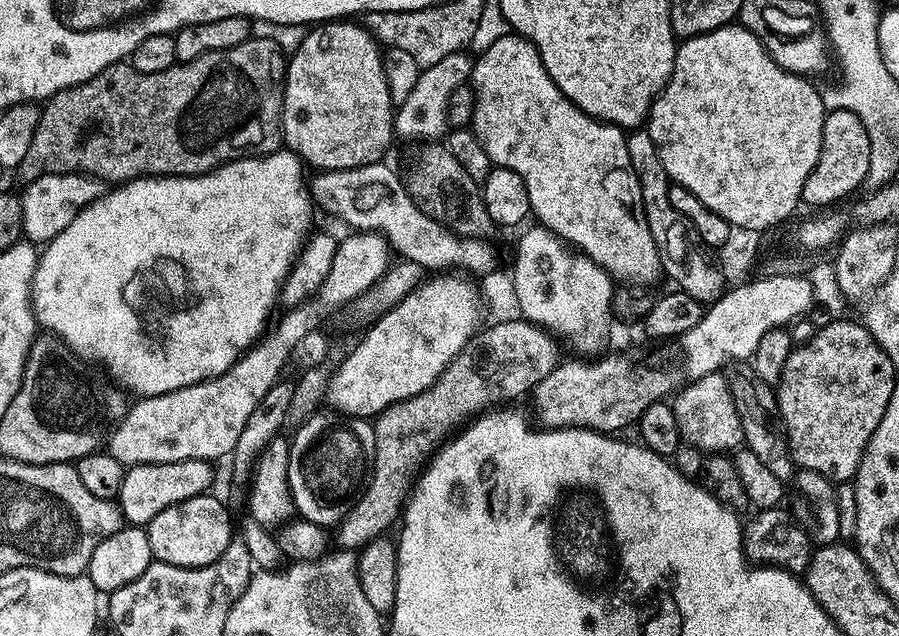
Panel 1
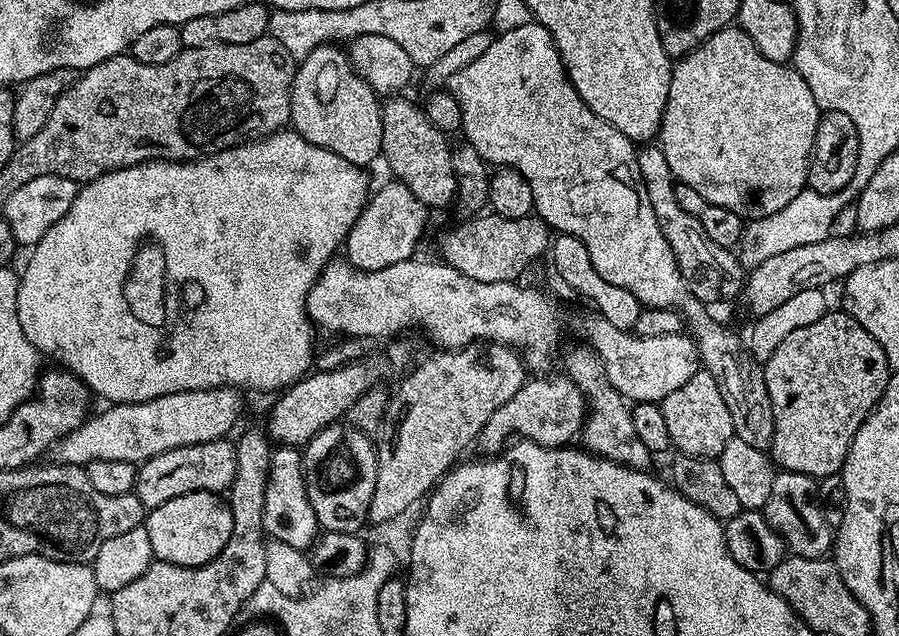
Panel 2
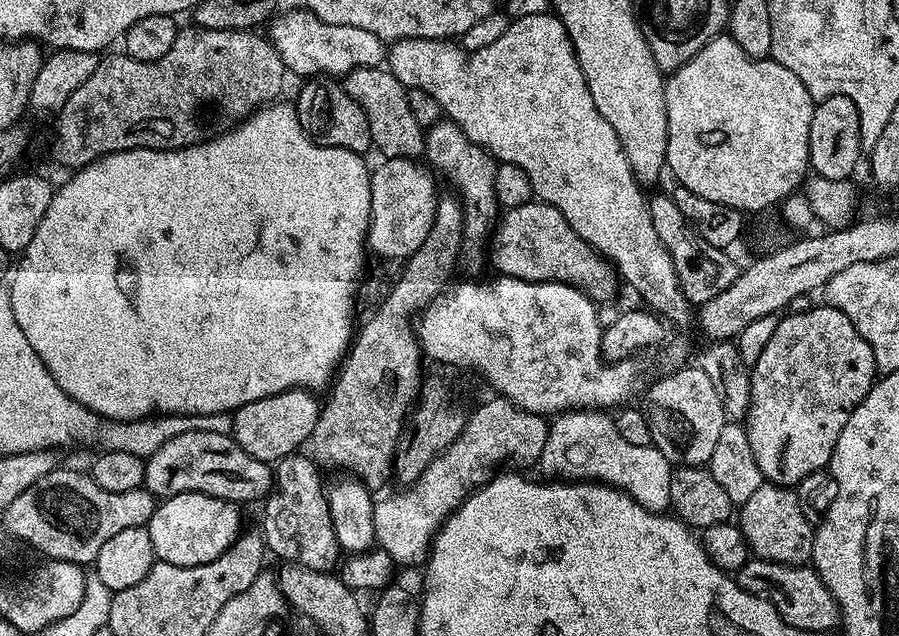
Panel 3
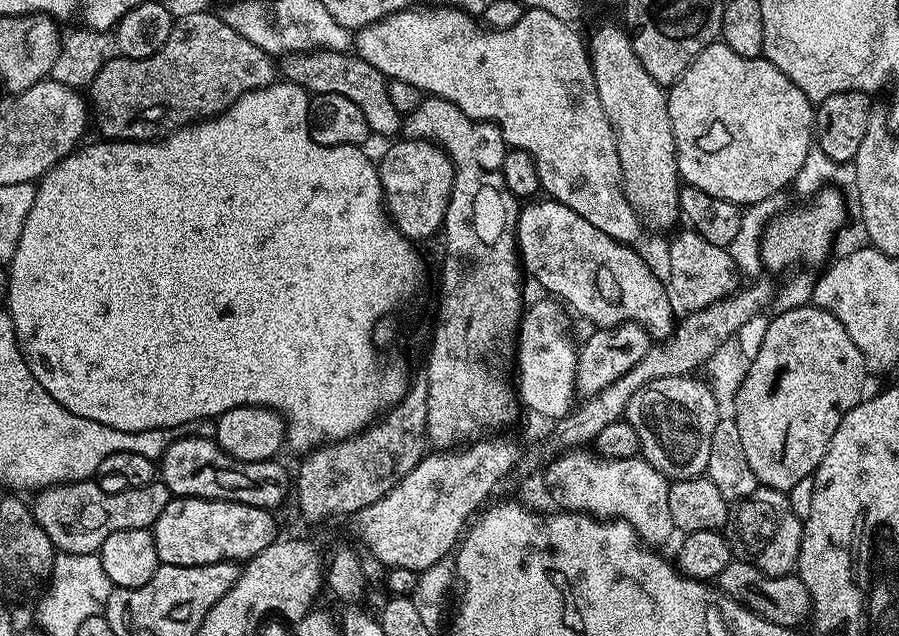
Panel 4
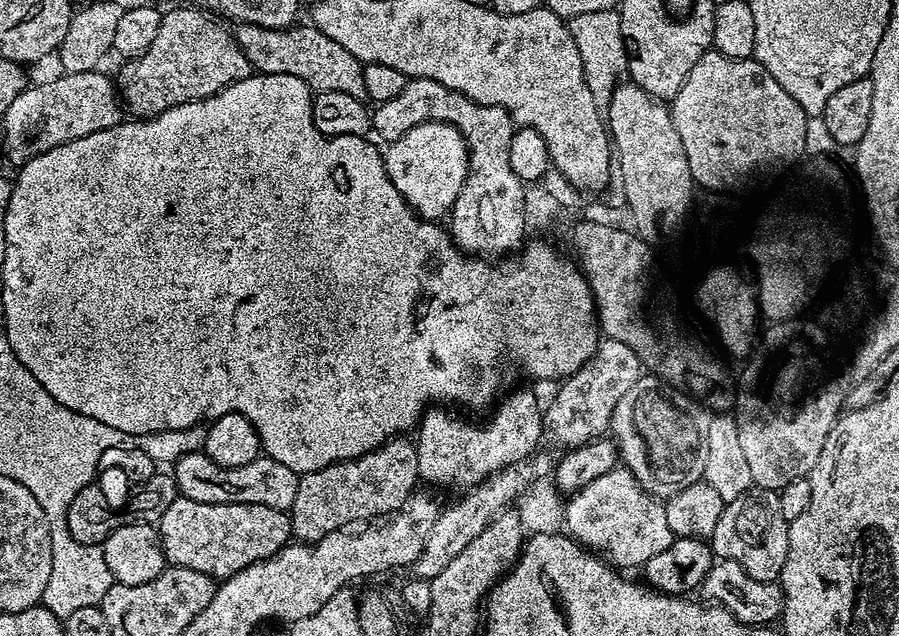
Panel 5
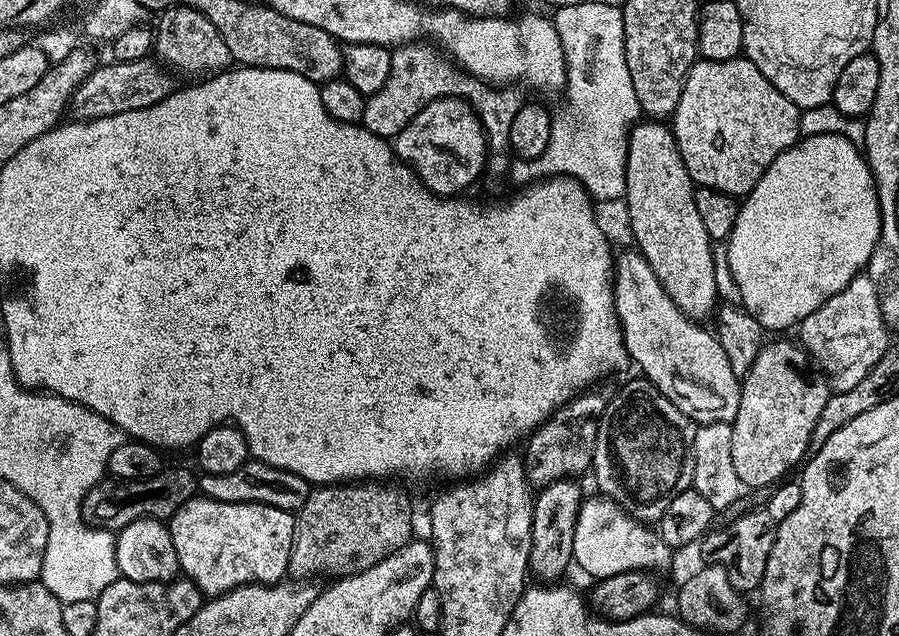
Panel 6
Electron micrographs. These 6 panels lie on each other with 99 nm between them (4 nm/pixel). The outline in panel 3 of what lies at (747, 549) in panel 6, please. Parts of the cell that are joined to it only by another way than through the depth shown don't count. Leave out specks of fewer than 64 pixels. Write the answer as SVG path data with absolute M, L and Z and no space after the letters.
M771 482L760 484L758 490L754 490L754 494L750 494L750 498L746 498L746 502L739 505L738 516L739 512L738 523L740 525L740 533L742 533L745 542L748 544L749 553L755 559L769 560L775 564L802 565L807 565L811 561L814 524L809 516L802 514L800 500L797 493L791 487Z

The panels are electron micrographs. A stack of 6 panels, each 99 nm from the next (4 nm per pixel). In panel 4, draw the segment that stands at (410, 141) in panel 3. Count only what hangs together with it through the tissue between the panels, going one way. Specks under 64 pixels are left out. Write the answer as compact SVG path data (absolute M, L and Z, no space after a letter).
M351 51L293 52L279 61L278 68L285 81L299 84L309 94L338 94L342 98L350 98L350 102L362 110L362 118L366 118L369 133L395 137L401 131L402 113L394 110L394 102L390 102L388 80L381 72L374 70L370 62Z

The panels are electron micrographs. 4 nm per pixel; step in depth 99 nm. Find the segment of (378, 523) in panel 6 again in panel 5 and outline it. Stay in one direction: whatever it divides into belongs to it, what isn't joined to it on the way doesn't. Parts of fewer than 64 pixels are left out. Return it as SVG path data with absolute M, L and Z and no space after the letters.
M390 438L381 448L358 458L305 472L300 476L298 494L290 513L292 536L305 544L315 544L326 538L326 534L355 525L352 524L355 520L372 522L395 514L412 499L419 480L416 445L408 438Z

